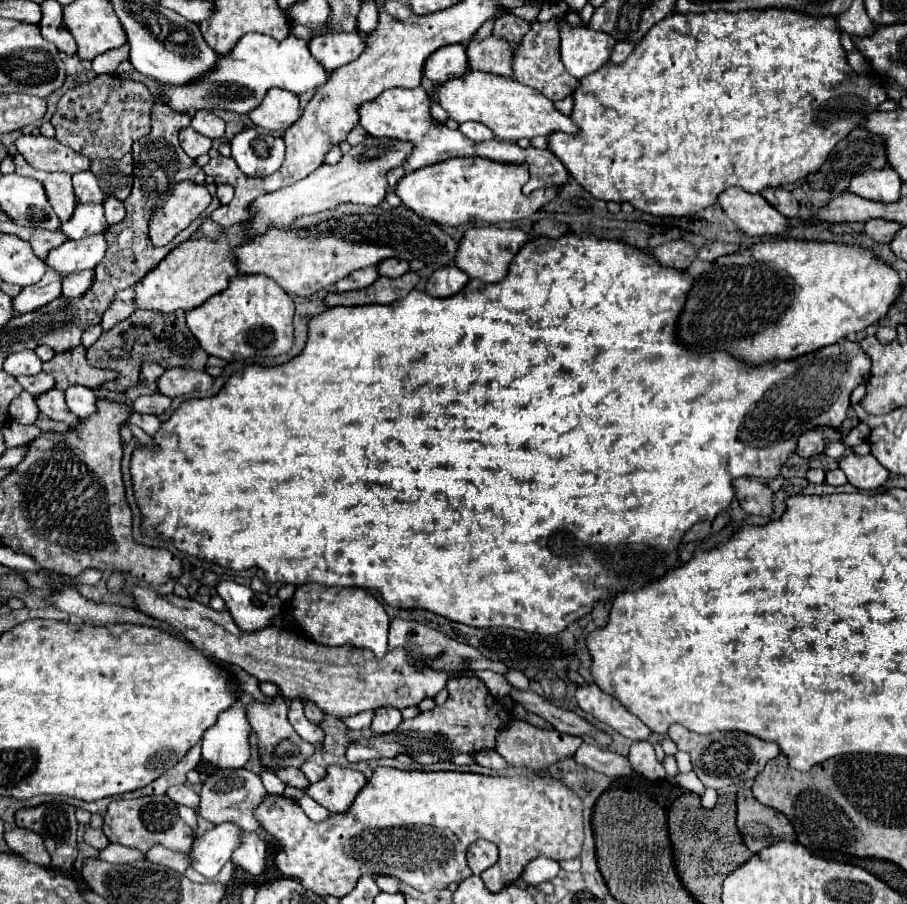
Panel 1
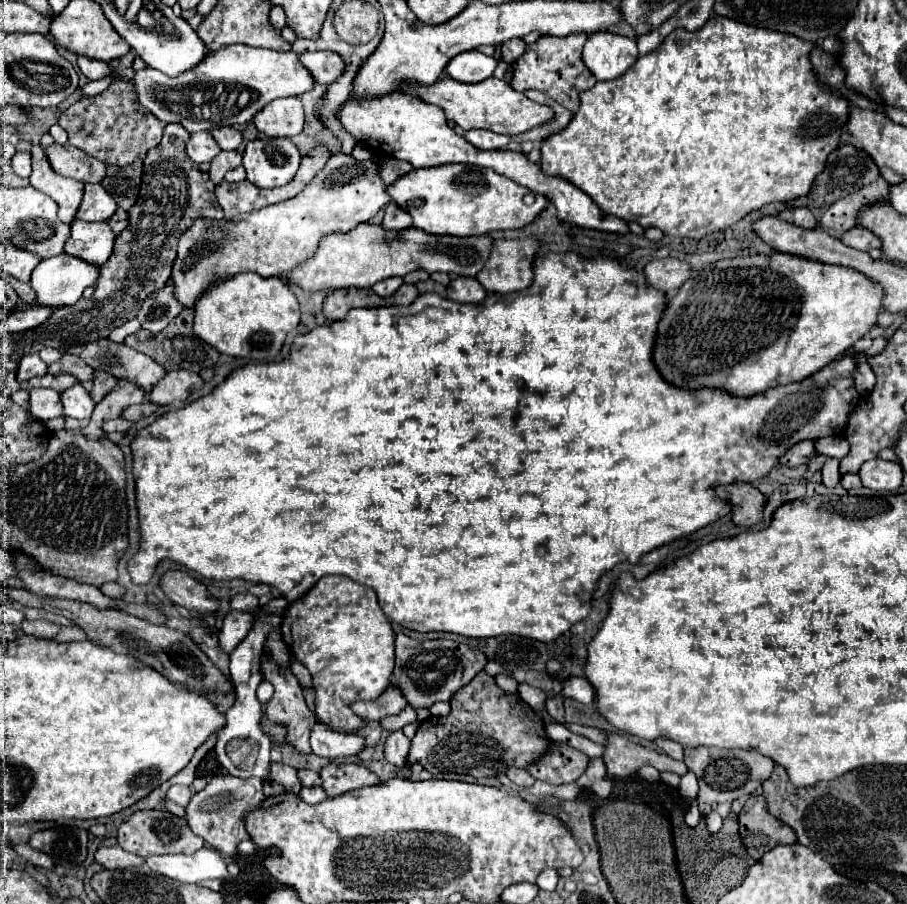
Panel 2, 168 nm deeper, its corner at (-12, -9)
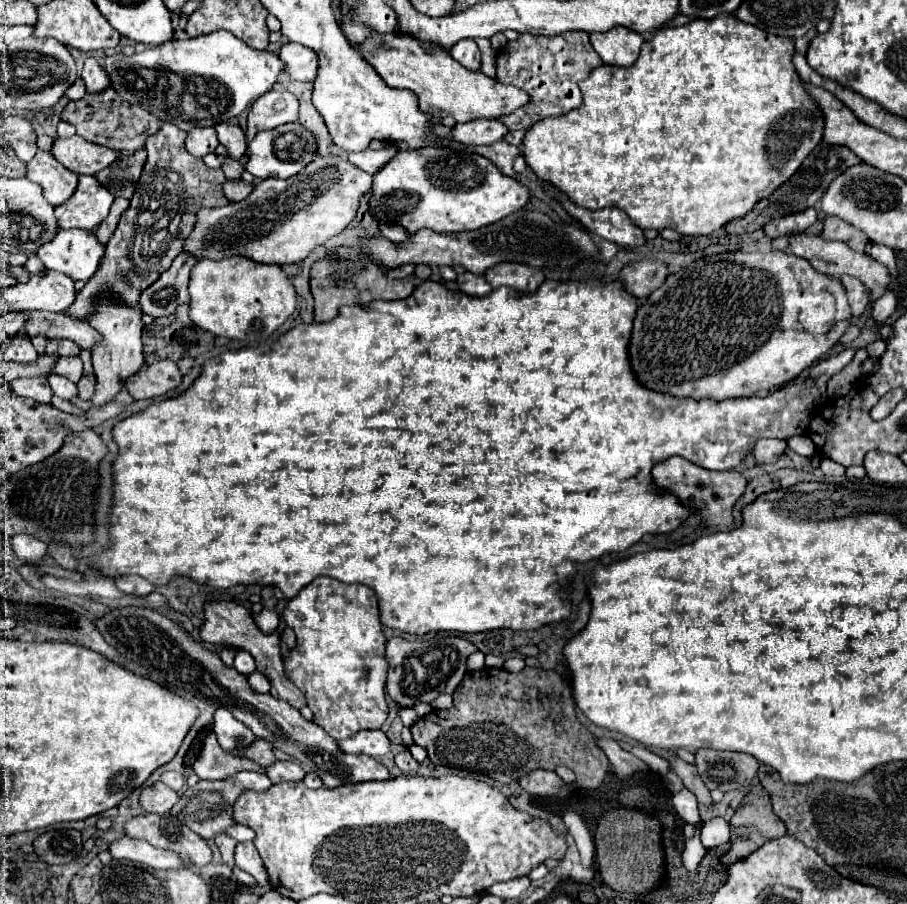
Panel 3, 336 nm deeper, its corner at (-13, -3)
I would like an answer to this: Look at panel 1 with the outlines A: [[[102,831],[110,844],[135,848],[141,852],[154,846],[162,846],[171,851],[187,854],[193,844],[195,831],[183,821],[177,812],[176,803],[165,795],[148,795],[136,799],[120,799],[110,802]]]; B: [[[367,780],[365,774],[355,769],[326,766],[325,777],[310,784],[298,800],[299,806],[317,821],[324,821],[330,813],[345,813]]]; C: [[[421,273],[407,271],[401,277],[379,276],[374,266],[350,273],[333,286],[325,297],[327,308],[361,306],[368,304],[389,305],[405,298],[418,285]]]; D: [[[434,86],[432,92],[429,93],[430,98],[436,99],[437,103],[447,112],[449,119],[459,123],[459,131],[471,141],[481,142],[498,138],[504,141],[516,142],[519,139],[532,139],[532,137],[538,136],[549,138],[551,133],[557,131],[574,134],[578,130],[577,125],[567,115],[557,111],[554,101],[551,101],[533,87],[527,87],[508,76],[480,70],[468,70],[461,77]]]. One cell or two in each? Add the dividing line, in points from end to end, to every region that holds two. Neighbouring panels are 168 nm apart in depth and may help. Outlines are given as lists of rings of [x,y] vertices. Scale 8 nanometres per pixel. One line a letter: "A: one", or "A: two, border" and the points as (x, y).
A: one
B: two, border (306, 791), (318, 802), (330, 812)
C: two, border (380, 276), (362, 288), (345, 291), (331, 289)
D: two, border (459, 124), (466, 121), (481, 122), (495, 137)

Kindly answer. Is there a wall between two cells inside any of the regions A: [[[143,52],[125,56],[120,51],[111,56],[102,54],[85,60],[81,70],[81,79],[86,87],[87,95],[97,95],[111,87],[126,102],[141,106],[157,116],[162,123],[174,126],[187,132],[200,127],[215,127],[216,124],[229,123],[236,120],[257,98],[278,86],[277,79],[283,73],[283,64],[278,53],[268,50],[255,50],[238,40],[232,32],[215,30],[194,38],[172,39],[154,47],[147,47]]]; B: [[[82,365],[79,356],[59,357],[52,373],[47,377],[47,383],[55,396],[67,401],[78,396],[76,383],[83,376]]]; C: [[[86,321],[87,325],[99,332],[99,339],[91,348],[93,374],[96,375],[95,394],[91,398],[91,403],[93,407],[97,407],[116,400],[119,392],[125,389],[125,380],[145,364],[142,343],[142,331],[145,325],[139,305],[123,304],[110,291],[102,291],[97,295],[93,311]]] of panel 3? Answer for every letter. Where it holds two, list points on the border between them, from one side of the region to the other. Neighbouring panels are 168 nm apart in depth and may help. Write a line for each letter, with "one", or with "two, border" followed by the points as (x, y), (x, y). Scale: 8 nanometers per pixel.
A: two, border (100, 58), (102, 69), (109, 79), (110, 86)
B: two, border (52, 373), (64, 375), (75, 383)
C: one

